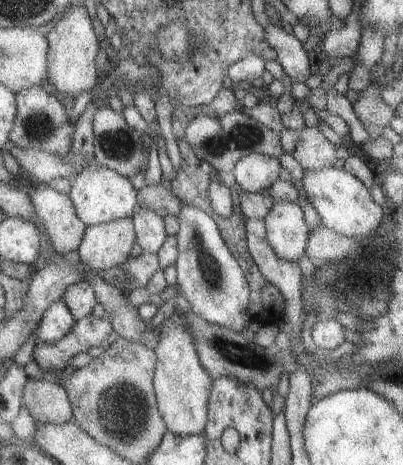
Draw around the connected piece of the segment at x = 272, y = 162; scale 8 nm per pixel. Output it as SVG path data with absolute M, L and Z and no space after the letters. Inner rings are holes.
M262 153L248 155L232 171L238 186L247 193L269 190L283 170L279 159Z

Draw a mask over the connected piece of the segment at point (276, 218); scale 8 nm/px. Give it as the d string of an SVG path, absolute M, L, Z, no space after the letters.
M276 202L264 219L266 238L280 260L295 262L306 256L312 230L298 202Z

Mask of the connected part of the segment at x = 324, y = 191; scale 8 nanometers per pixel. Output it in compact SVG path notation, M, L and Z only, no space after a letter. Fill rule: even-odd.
M330 167L321 171L304 172L301 182L326 228L353 239L373 240L385 214L383 208L373 199L371 188L367 188L359 178L343 169Z

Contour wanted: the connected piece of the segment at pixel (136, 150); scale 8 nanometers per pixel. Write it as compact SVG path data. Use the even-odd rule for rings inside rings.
M108 105L103 106L96 113L93 120L94 125L94 158L107 169L113 170L123 177L129 179L137 176L139 172L147 170L149 152L143 144L143 134L131 128L121 112L115 112Z

